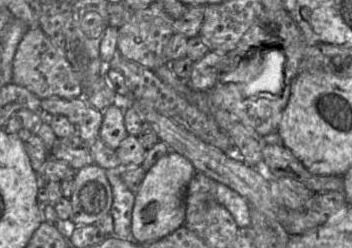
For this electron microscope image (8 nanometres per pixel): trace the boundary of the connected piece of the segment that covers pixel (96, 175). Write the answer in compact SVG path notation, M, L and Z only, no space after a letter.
M91 164L77 170L69 200L72 207L69 220L75 225L93 225L110 214L113 194L106 169Z

